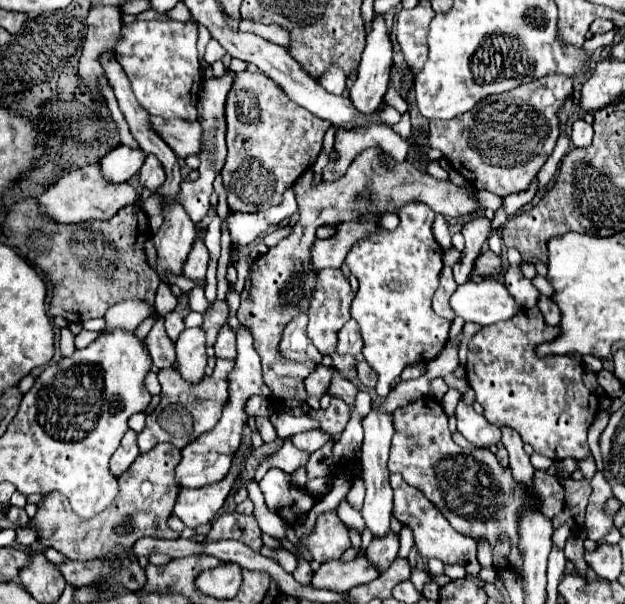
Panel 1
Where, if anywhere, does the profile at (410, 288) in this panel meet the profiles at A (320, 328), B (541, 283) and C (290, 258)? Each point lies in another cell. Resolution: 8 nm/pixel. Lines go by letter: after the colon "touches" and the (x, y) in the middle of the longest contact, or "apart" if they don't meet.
A: touches (350, 306)
B: apart
C: touches (418, 201)

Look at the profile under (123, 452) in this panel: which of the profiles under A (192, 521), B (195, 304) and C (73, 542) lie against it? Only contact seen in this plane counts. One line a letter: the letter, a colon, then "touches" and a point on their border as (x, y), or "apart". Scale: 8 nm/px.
A: apart
B: apart
C: touches (129, 465)

